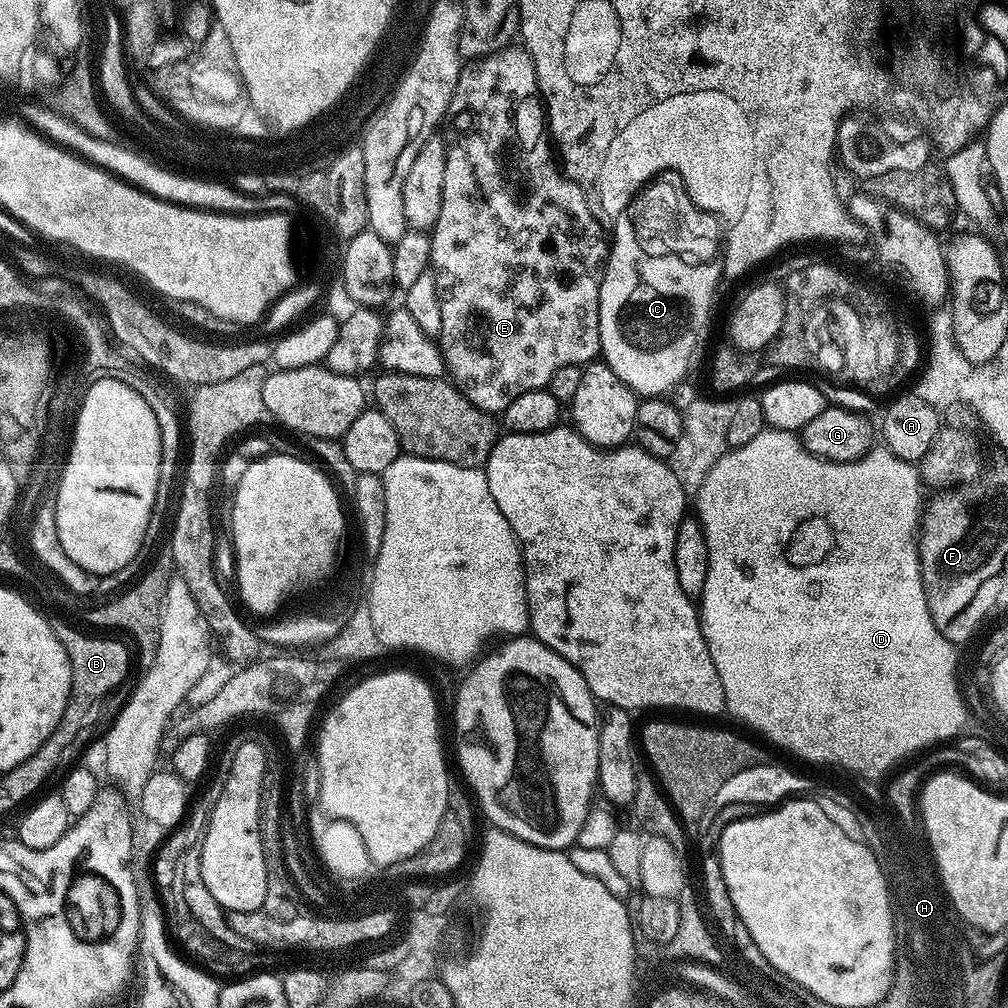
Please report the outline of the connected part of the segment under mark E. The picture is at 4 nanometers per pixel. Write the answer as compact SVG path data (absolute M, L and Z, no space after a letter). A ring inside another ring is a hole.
M509 46L501 48L499 52L489 56L482 56L478 60L467 61L460 70L454 100L457 105L460 103L465 109L469 106L476 106L478 110L482 110L482 114L486 114L484 130L486 130L490 142L496 142L496 154L498 154L498 160L502 160L502 170L504 172L502 172L502 176L476 174L480 170L474 170L474 162L470 160L470 156L474 156L474 152L472 154L466 152L470 148L464 148L466 156L462 154L462 158L449 158L449 156L445 158L442 210L441 214L438 215L438 222L430 230L431 263L441 273L444 271L452 279L452 285L448 288L448 296L446 292L446 295L440 301L438 347L444 358L444 367L447 375L451 377L456 387L463 392L464 397L475 408L481 408L483 412L503 414L506 406L510 406L510 402L514 402L514 398L547 386L554 374L554 370L558 370L564 364L584 366L597 359L600 352L600 277L610 251L610 240L607 235L604 237L604 228L600 225L601 217L597 215L594 208L594 213L592 213L592 208L588 205L587 198L584 197L585 189L577 184L575 180L568 179L554 159L554 148L550 143L550 132L546 127L546 109L542 103L540 88L536 85L534 62L530 58L528 51L520 46ZM480 184L482 184L482 198L472 198L474 194L478 194L478 186Z

